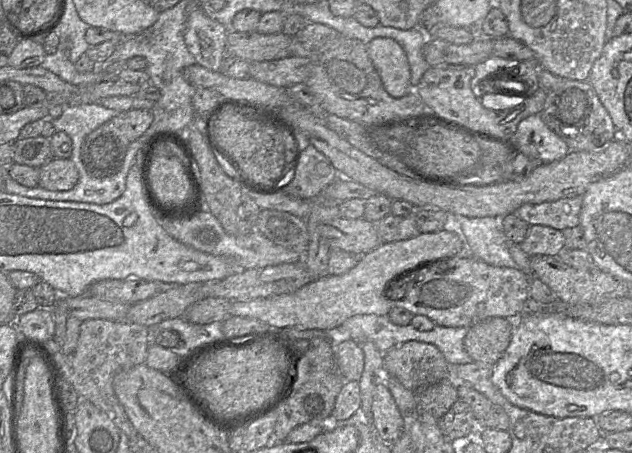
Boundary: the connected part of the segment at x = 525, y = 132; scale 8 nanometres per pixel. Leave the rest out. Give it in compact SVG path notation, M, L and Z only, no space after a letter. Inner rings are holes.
M540 115L522 120L511 142L514 151L540 162L554 162L570 152L566 142L545 124Z

